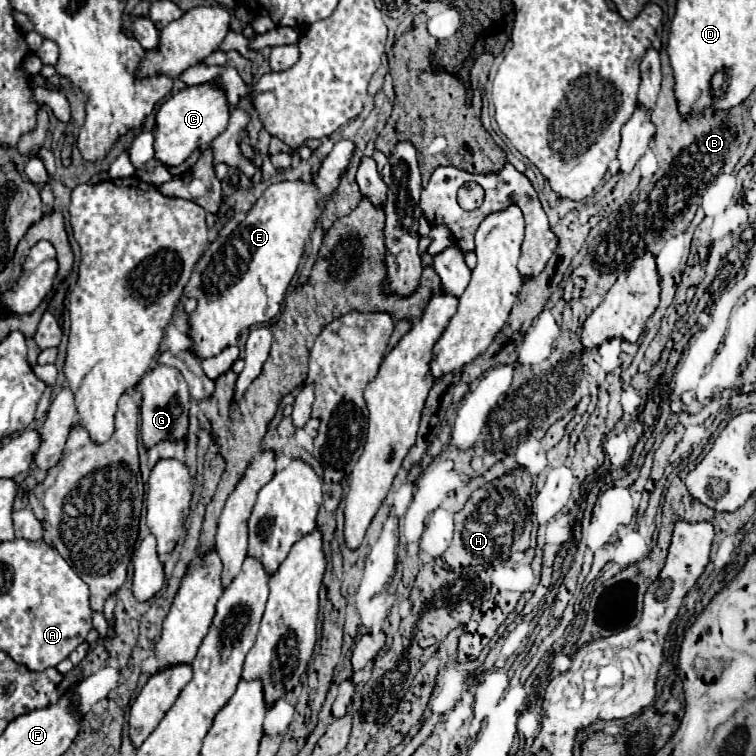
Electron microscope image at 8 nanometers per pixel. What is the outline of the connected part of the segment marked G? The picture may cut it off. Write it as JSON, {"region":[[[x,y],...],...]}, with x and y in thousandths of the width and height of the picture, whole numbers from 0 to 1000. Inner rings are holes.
{"region":[[[205,483],[181,509],[181,515],[189,522],[187,536],[187,583],[192,594],[205,591],[210,583],[242,583],[247,578],[250,565],[250,515],[245,509],[245,501],[239,499],[239,491],[221,485],[221,483]]]}

